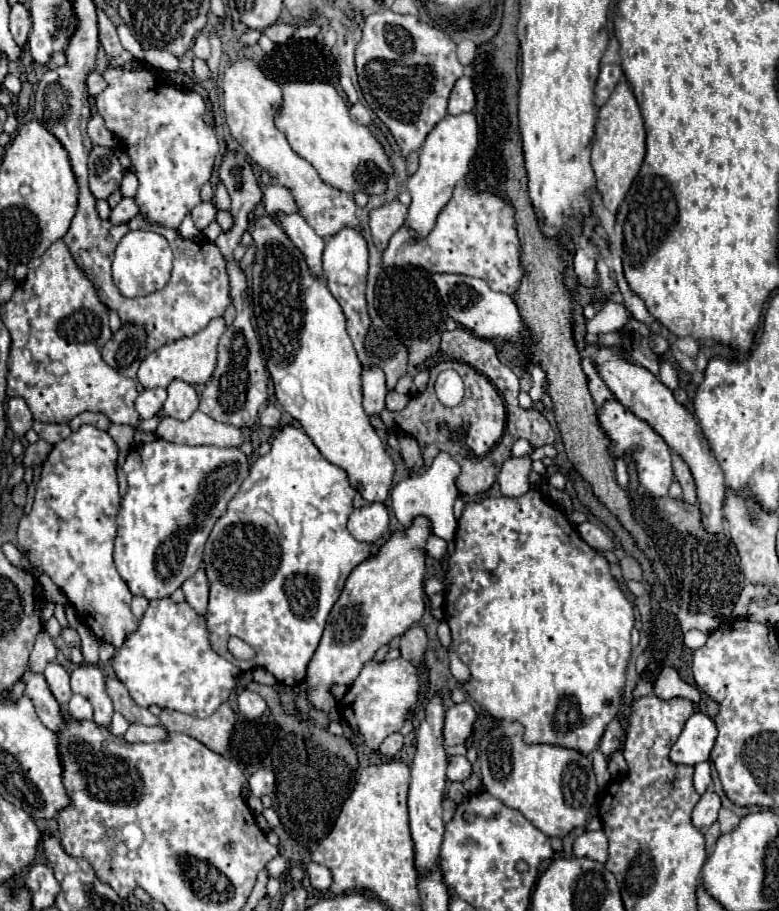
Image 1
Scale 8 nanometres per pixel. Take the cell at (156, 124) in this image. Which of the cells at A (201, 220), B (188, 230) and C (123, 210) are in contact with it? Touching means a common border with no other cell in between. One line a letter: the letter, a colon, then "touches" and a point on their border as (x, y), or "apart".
A: touches (195, 206)
B: touches (182, 220)
C: touches (137, 204)

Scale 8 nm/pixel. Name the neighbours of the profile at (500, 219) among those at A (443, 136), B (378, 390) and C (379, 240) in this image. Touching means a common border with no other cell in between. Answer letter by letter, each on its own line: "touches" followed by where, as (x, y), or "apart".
A: touches (436, 218)
B: apart
C: touches (391, 237)

